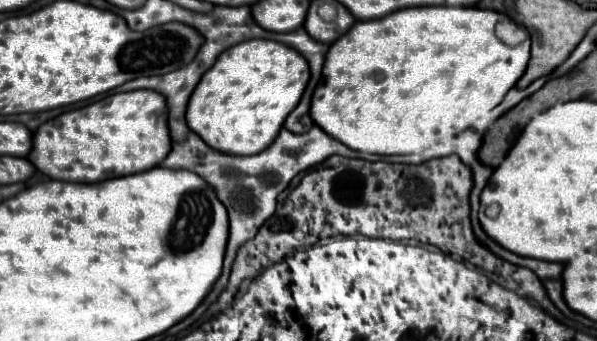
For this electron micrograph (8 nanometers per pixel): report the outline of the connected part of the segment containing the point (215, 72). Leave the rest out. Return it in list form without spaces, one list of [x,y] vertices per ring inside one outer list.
[[[249,39],[219,55],[191,95],[187,125],[201,139],[223,153],[255,155],[279,135],[289,113],[299,105],[307,83],[309,65],[299,51],[269,39]]]

